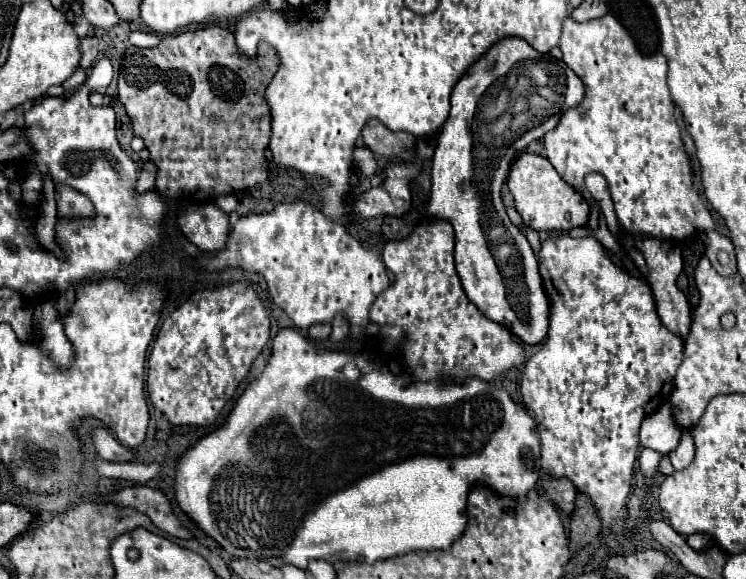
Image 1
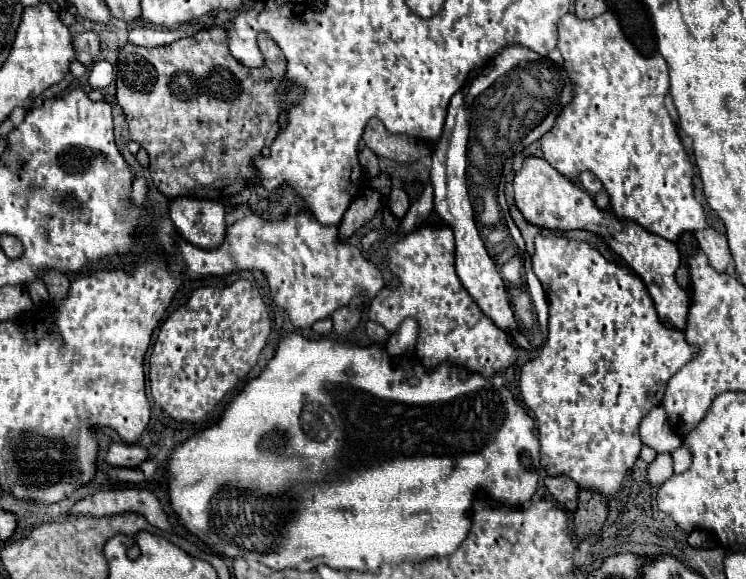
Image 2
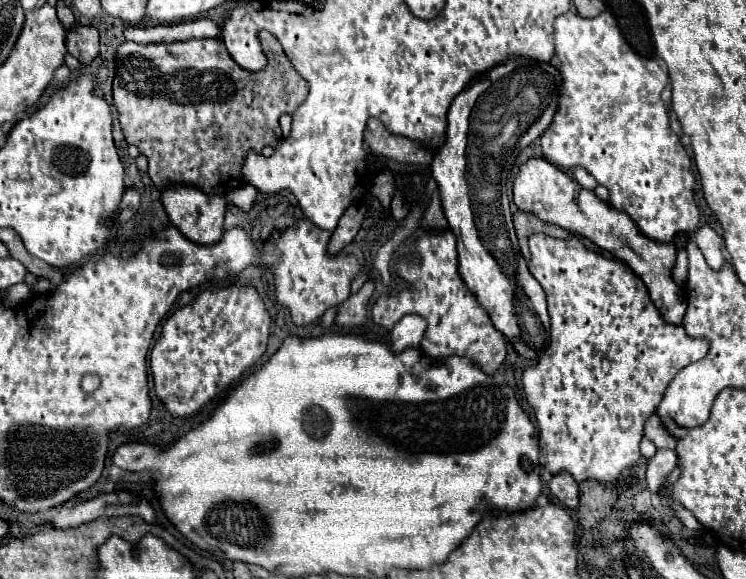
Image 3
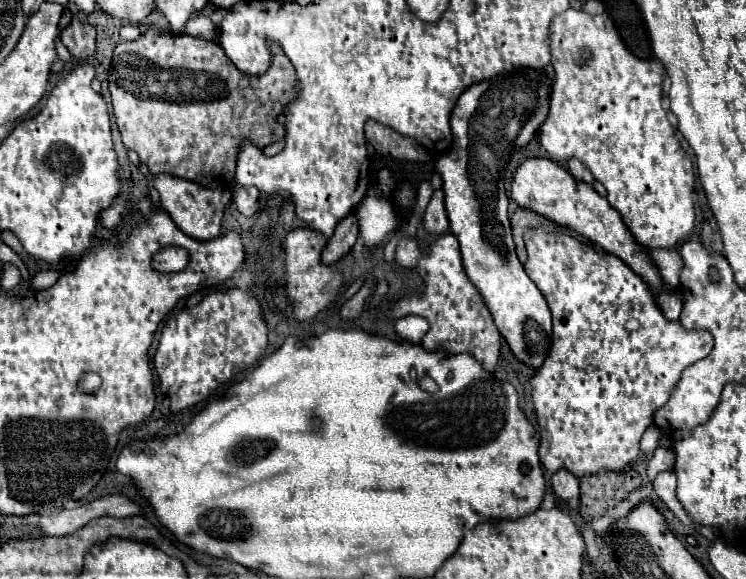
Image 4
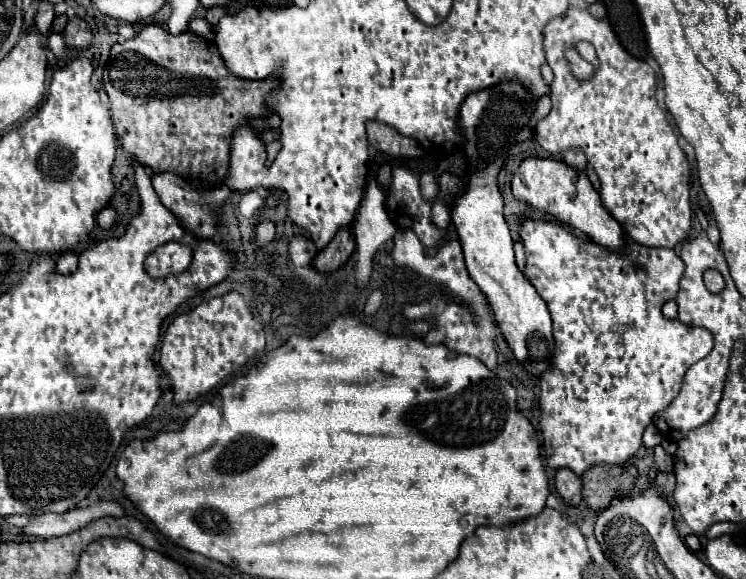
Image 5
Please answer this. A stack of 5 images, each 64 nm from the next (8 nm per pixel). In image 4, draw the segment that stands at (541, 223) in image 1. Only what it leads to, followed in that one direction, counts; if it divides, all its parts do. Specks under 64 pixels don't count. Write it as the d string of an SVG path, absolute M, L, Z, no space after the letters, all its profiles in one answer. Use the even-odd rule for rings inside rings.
M528 158L518 166L518 170L514 174L512 200L518 206L528 208L528 210L556 222L558 226L570 228L570 230L586 236L590 242L594 242L602 250L622 258L636 274L640 274L650 284L650 288L656 294L656 300L658 300L658 306L660 306L662 314L668 320L678 320L678 316L682 312L678 292L666 292L662 288L660 274L656 272L656 266L652 264L652 260L648 256L648 250L640 248L640 244L636 244L636 240L632 240L632 236L628 236L628 228L624 228L624 222L620 220L620 214L590 184L574 180L574 176L562 164L556 164L554 160Z

